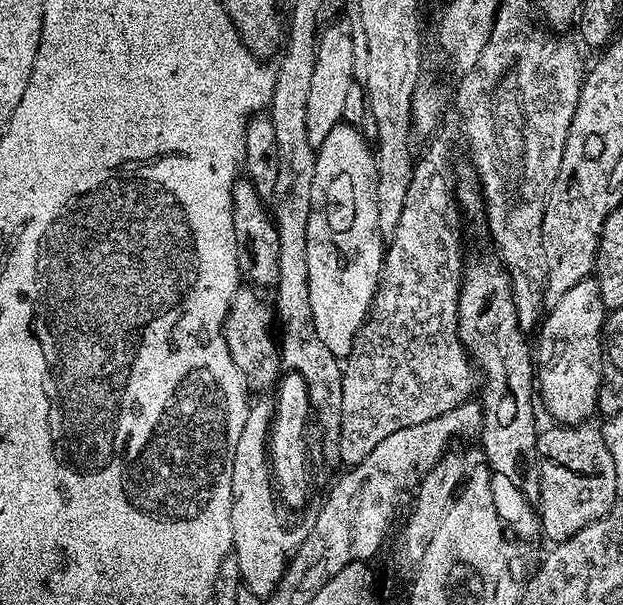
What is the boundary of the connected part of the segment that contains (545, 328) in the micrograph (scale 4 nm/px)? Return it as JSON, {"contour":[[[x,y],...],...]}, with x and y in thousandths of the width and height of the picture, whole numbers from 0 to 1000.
{"contour":[[[949,455],[931,461],[925,474],[917,474],[899,488],[891,504],[881,506],[880,516],[868,526],[860,564],[860,643],[867,663],[899,702],[931,702],[955,688],[960,673],[960,648],[966,638],[966,544],[973,537],[974,521],[970,494],[963,494],[963,468],[958,456]]]}

